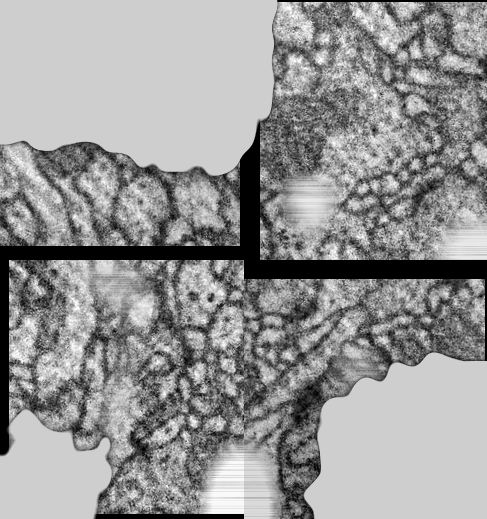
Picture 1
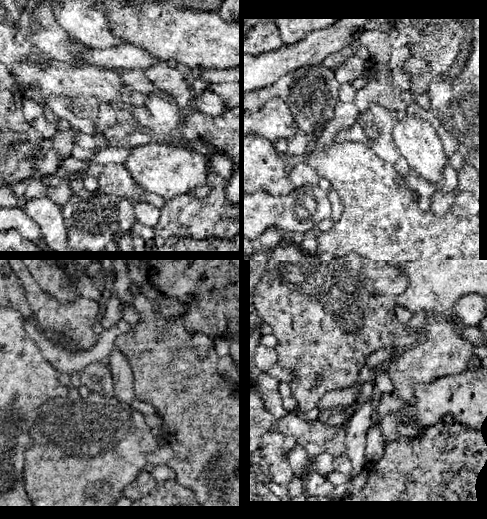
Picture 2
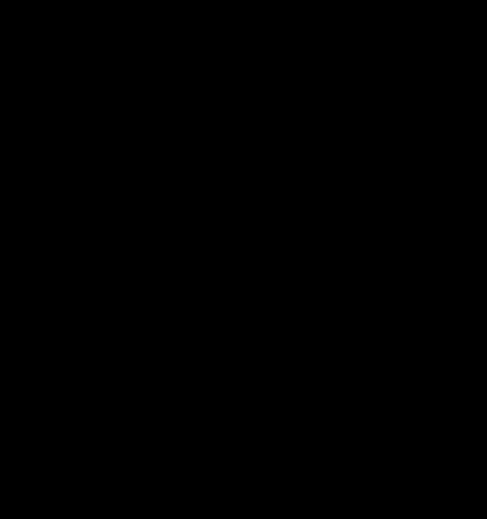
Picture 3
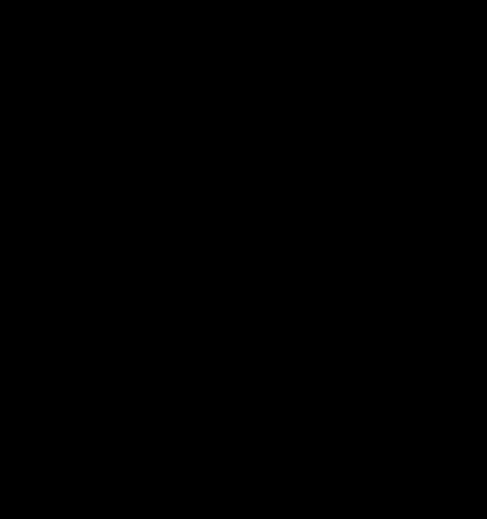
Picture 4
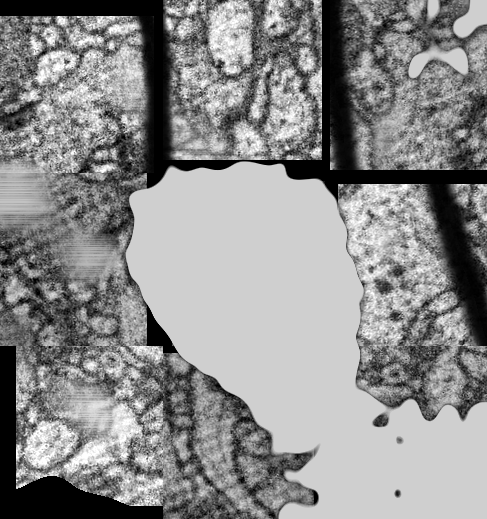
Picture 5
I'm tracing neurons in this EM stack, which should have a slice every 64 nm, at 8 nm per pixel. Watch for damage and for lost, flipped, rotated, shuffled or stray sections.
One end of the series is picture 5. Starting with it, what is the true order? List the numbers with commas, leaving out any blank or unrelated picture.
5, 2, 1

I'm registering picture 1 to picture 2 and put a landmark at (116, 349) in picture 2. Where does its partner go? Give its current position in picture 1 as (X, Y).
(380, 340)

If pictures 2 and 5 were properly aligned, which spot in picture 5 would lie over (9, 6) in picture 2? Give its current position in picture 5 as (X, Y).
(379, 364)

